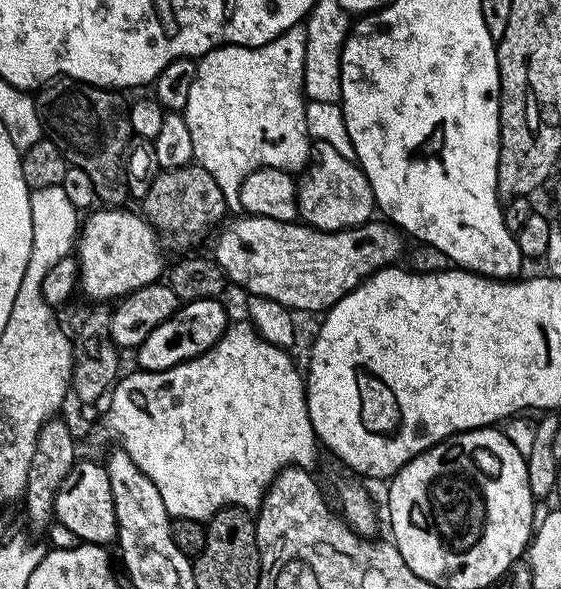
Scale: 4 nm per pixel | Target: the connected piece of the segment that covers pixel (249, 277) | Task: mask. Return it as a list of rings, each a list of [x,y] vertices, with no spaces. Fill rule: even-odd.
[[[240,216],[232,222],[226,221],[216,235],[217,243],[211,250],[211,256],[225,273],[226,279],[246,290],[246,295],[254,298],[270,298],[283,304],[291,312],[297,310],[318,310],[324,312],[333,306],[347,292],[371,277],[376,270],[394,265],[401,254],[402,231],[388,221],[370,220],[362,226],[352,226],[349,230],[316,230],[300,221],[284,222],[270,218]]]

